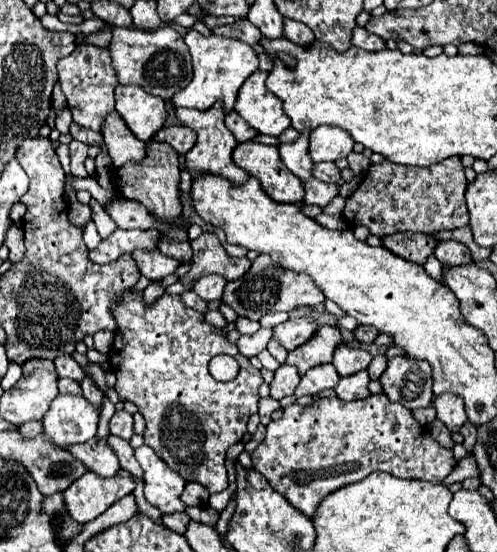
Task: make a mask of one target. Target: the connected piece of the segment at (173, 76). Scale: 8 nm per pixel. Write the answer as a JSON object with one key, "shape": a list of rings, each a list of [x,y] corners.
{"shape":[[[114,27],[108,45],[112,67],[122,85],[140,85],[150,95],[160,95],[168,101],[174,93],[184,89],[192,79],[192,63],[182,35],[172,27],[142,31],[136,27]]]}

